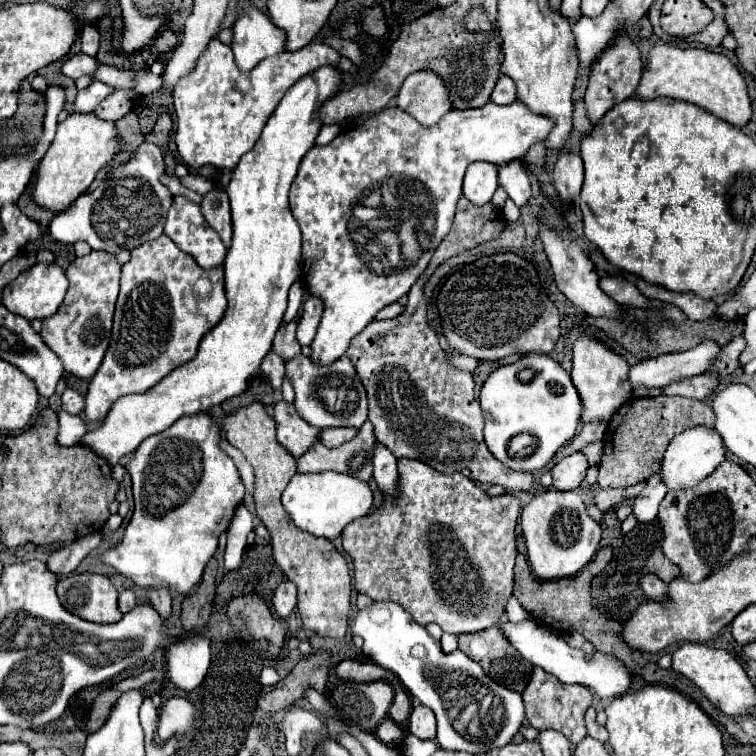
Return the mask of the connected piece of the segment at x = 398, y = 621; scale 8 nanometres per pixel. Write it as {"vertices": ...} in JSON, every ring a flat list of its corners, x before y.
{"vertices":[[373,603,361,609,349,623,351,631,363,637,363,653,383,669,395,673,403,687,429,707,437,717,437,743,445,751,465,751,469,755,485,753,505,747,519,733,525,723,525,705,517,691,497,685,489,679,479,663,469,659,463,651,443,653,441,643,435,641,425,627,417,625,395,603]]}

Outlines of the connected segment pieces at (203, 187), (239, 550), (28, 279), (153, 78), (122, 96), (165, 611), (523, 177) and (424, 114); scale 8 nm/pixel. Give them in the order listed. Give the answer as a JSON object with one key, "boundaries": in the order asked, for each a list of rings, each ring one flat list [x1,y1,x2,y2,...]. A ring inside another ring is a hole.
{"boundaries":[[[187,175,187,177,181,179,181,183,183,183,187,189,191,189,191,191,195,191,195,193,199,193,199,195,205,195,205,193,209,193,209,189,215,187,211,181,207,181,207,179,201,177,201,175]],[[237,505,235,517,231,521,231,527,227,531,227,549,225,549,225,569,237,569,241,565,243,557,243,547,245,547,245,537,253,529,253,517,247,511,245,505]],[[39,263,39,265,29,267,27,271,23,271,19,277,15,277,3,289,3,305,11,313,21,315,21,317,25,317,29,321,33,321,33,319,47,319,47,317,55,315,59,305,63,303,63,297,67,293,67,285,69,285,67,277,65,277,63,269,57,263,51,263,51,265]],[[147,69,133,71,133,77,135,77,135,95,139,95,139,97,149,95,149,93,155,93,159,89,161,77,159,75,153,75]],[[113,89,113,93,95,109,95,115,107,121,117,121,131,111,133,97,131,89]],[[151,591,151,595,147,595,151,599,151,605,157,609,157,613,161,615,163,621,171,619,171,597,163,595,163,591]],[[509,161,499,167,499,185,517,207,523,207,531,197,531,183,521,161]],[[419,71,419,73,411,73,403,81,403,85,401,85,399,93,397,93,397,107,403,109,403,111,407,111,423,127,431,127,431,125,435,125,451,109,451,101,449,101,447,89,443,87,443,81,435,73]]]}

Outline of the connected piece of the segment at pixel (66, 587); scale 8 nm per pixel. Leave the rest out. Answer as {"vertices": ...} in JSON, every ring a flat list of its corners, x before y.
{"vertices":[[73,573,59,581,57,595,61,605,93,623,115,623,121,619,117,609,117,591,113,583,99,573]]}

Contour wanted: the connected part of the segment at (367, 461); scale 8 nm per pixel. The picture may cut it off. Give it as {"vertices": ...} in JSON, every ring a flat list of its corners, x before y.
{"vertices":[[369,421,359,429,359,435,343,443,337,449,327,449,321,439,317,439,299,459,297,459,297,473,321,473,321,471,335,471,347,473,357,477,359,481,369,481,371,471,371,447,375,445,373,427]]}

